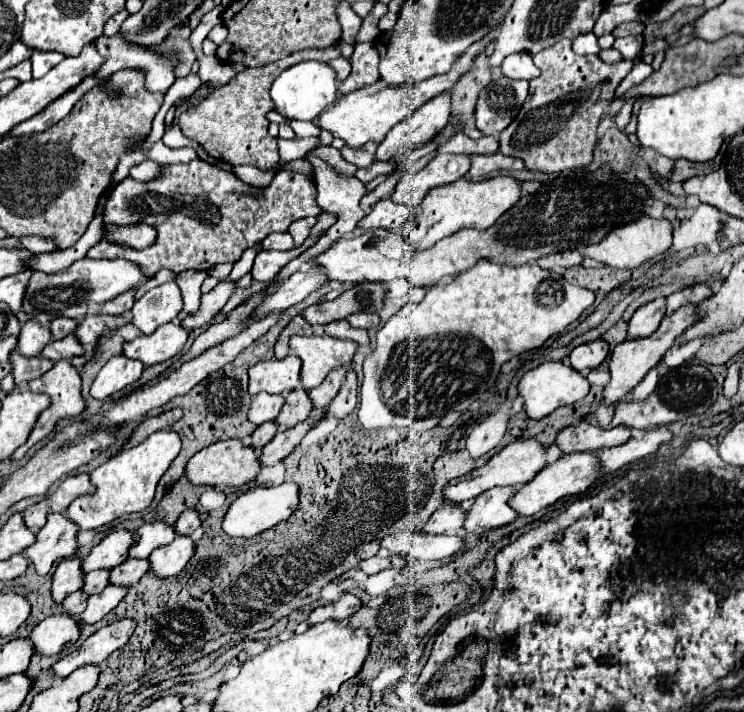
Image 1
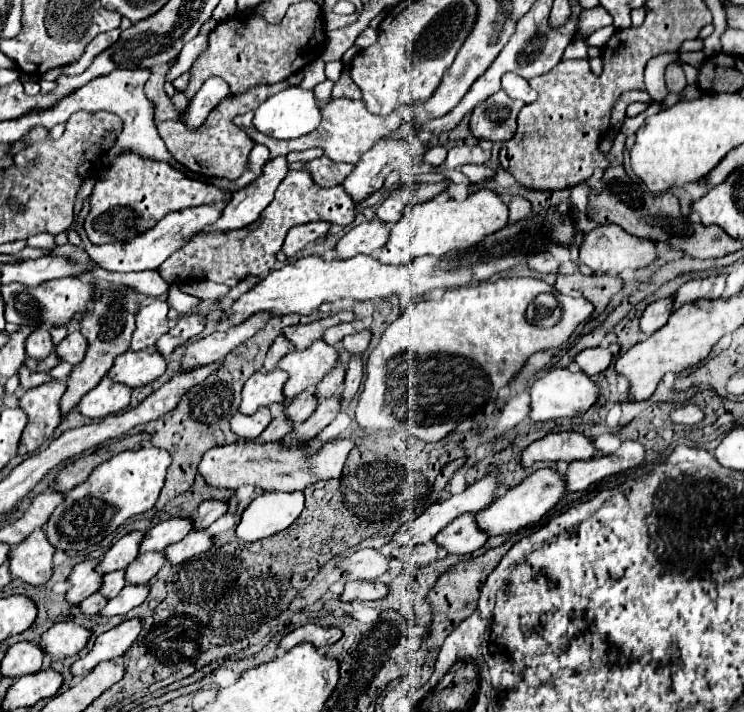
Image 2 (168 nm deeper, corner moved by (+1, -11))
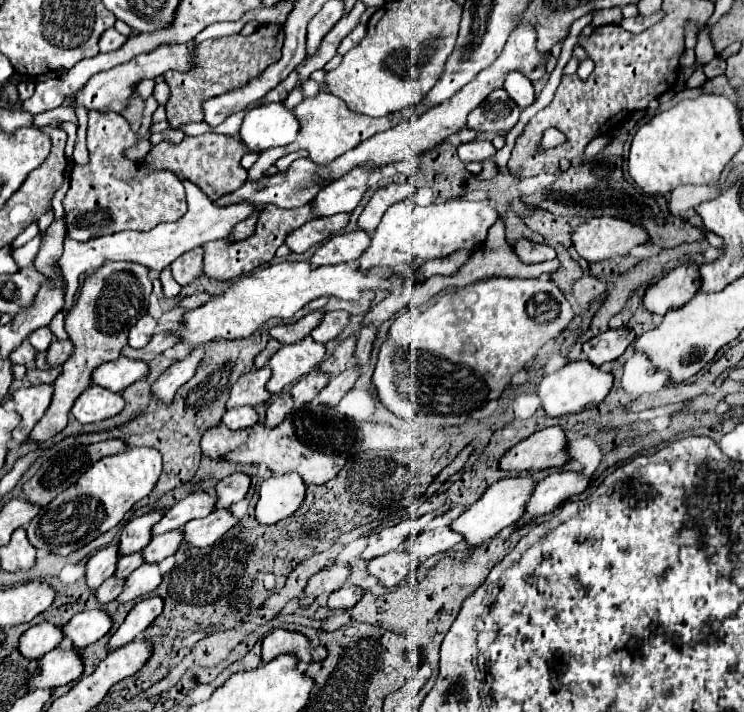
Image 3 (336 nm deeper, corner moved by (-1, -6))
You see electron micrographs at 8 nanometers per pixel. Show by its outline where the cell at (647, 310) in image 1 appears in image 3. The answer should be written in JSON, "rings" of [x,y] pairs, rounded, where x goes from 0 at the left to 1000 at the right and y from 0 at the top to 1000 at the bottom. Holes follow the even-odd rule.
{"rings":[[[931,368],[915,371],[891,388],[883,399],[870,404],[864,430],[880,444],[894,444],[899,435],[910,435],[926,424],[934,416],[940,399],[940,374]]]}

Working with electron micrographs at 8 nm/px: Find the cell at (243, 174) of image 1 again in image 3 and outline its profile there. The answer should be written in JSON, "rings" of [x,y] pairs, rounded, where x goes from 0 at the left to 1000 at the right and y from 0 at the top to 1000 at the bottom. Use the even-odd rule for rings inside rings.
{"rings":[[[246,253],[249,270],[251,270],[251,287],[254,295],[249,303],[243,303],[235,312],[227,315],[214,315],[200,326],[181,326],[181,323],[171,323],[171,326],[157,326],[149,331],[136,331],[136,334],[122,334],[120,340],[98,340],[98,334],[87,334],[87,351],[85,360],[79,362],[79,385],[87,396],[87,433],[93,435],[101,424],[101,413],[106,407],[106,388],[136,376],[141,368],[160,368],[160,365],[171,365],[171,368],[184,368],[198,374],[200,379],[216,382],[219,376],[230,374],[233,365],[238,365],[243,357],[273,346],[276,340],[284,337],[294,337],[294,334],[305,334],[308,323],[313,323],[313,317],[319,312],[327,312],[329,306],[335,306],[335,301],[340,301],[340,295],[345,295],[345,289],[340,289],[337,284],[319,284],[313,289],[302,289],[302,292],[289,292],[281,281],[281,275],[276,275],[273,267],[267,267],[267,261],[262,261],[254,253]]]}

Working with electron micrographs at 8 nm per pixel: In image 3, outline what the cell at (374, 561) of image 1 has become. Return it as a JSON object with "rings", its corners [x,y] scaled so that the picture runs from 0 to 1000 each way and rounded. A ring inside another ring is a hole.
{"rings":[[[461,823],[461,826],[450,829],[442,837],[440,851],[442,854],[472,854],[472,851],[477,851],[485,843],[488,834],[491,834],[491,829],[483,826],[483,823]]]}

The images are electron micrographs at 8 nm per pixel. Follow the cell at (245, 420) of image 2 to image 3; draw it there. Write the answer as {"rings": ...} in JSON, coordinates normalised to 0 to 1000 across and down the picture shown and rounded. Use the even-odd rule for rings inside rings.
{"rings":[[[327,570],[316,576],[305,576],[300,584],[300,596],[308,604],[321,604],[321,601],[337,601],[348,593],[348,581],[340,570]]]}

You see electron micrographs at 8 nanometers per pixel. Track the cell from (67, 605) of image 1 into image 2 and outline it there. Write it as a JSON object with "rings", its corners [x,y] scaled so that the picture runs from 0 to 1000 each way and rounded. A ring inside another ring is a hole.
{"rings":[[[125,833],[122,838],[117,838],[114,844],[106,847],[106,855],[109,855],[109,861],[114,861],[114,864],[128,864],[128,861],[133,861],[141,850],[144,850],[144,838],[138,838],[136,833]]]}

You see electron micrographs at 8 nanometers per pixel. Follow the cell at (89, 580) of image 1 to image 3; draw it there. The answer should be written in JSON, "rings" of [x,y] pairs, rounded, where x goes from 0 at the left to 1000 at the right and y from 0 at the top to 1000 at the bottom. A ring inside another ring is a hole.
{"rings":[[[190,775],[184,778],[173,778],[173,781],[165,781],[160,784],[157,789],[157,801],[155,801],[155,809],[157,812],[171,812],[181,798],[187,798],[192,792],[192,784],[190,784]]]}

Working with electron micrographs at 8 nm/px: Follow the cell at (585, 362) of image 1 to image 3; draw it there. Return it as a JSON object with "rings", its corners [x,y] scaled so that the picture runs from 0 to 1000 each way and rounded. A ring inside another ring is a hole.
{"rings":[[[835,461],[835,463],[816,463],[792,480],[784,483],[784,497],[797,514],[808,514],[813,508],[829,506],[840,489],[853,478],[853,466]]]}

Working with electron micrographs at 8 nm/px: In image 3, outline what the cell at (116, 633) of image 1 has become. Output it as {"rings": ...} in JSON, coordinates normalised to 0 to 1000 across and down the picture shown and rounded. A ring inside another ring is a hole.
{"rings":[[[198,840],[198,843],[190,843],[187,848],[181,848],[181,854],[171,862],[165,876],[149,890],[149,896],[144,902],[144,913],[149,916],[149,913],[163,910],[163,907],[173,904],[176,899],[181,899],[211,868],[216,854],[219,854],[216,840]]]}

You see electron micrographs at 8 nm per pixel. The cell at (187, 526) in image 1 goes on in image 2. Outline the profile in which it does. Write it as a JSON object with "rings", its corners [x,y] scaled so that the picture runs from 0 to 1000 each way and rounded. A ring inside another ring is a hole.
{"rings":[[[292,701],[273,704],[262,723],[262,743],[278,743],[286,732],[292,732],[302,721],[305,721],[305,704],[292,704]]]}

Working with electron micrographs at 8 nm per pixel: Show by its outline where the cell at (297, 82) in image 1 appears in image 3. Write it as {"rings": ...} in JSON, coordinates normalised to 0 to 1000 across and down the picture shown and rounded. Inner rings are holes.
{"rings":[[[362,143],[343,149],[332,157],[327,177],[324,177],[324,197],[332,202],[332,211],[351,213],[356,208],[367,205],[386,205],[399,194],[399,183],[405,183],[405,174],[399,171],[399,163],[391,152],[383,149],[383,143]]]}

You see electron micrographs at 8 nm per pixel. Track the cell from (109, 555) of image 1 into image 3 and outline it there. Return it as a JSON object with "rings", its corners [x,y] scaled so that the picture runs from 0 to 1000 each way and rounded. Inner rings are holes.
{"rings":[[[203,716],[200,722],[176,730],[165,742],[165,747],[163,747],[160,781],[190,775],[200,764],[200,758],[203,758],[203,742],[206,742],[206,736],[211,736],[216,728],[219,728],[216,716]]]}

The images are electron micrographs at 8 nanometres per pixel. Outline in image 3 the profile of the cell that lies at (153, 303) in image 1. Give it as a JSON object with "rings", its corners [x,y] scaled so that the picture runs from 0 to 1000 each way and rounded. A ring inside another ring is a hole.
{"rings":[[[203,441],[190,444],[187,452],[173,463],[173,486],[176,489],[192,489],[192,486],[198,486],[200,475],[206,472],[208,458],[211,458],[211,449]]]}

